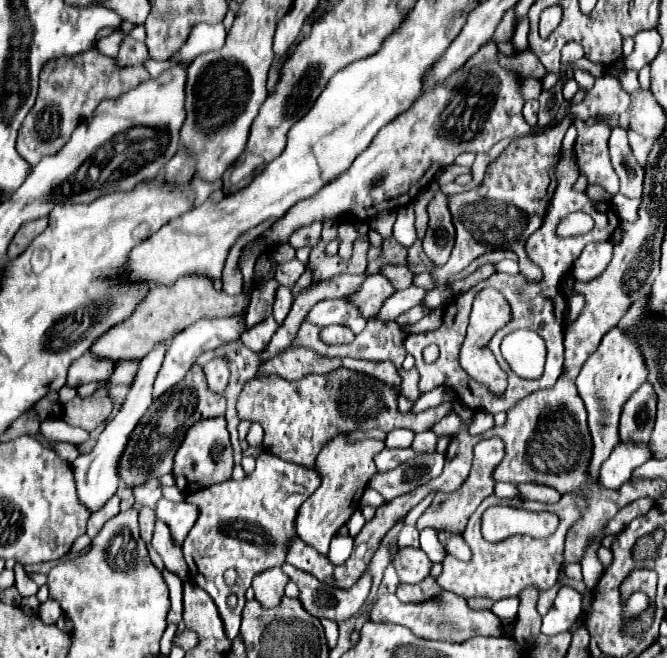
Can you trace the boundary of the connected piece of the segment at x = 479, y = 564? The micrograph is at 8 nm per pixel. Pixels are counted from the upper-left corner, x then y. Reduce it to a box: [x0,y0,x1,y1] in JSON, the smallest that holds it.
[438,495,584,601]

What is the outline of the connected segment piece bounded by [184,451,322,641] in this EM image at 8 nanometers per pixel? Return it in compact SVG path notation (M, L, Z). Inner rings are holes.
M262 451L256 457L256 469L250 475L246 475L242 481L230 479L230 481L224 481L224 483L218 483L218 485L210 485L208 489L200 489L196 493L190 493L186 497L188 503L194 503L200 509L200 517L198 517L196 525L192 527L192 531L188 533L188 537L184 539L184 559L188 563L188 569L192 569L192 581L198 587L202 587L204 591L208 591L208 595L216 603L220 619L224 623L226 637L230 641L234 641L238 637L241 615L244 603L246 603L244 593L250 587L252 577L256 573L264 571L264 569L284 565L286 555L288 555L290 539L296 531L294 529L294 519L298 515L298 509L304 503L304 499L308 499L320 487L320 481L322 481L320 473L316 469L296 465L296 463L288 463L288 461L282 461L278 457L272 457L272 453L268 453L268 451ZM230 567L234 567L236 575L238 575L238 581L234 585L234 595L238 597L238 607L234 611L230 611L228 603L226 603L228 597L232 595L232 589L226 583L224 583L224 589L222 589L222 579L224 579L222 575Z

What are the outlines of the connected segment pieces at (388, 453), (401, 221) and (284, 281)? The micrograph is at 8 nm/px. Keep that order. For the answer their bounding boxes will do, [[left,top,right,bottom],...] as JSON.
[[374,449,416,471],[394,205,416,247],[274,261,304,289]]

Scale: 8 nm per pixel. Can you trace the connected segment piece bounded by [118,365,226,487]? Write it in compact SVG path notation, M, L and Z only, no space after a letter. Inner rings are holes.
M192 365L192 369L186 373L186 377L176 383L172 389L168 389L164 395L160 395L144 413L136 429L130 433L128 445L120 457L118 463L118 475L120 481L126 487L134 487L144 483L148 477L160 479L166 473L172 473L174 455L186 435L186 431L200 419L220 417L226 411L226 399L224 395L208 393L204 371L200 365Z

